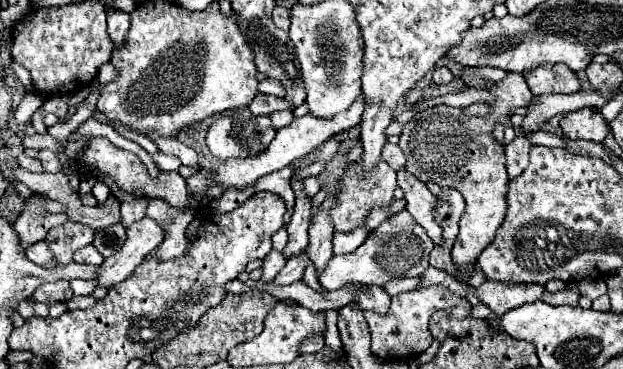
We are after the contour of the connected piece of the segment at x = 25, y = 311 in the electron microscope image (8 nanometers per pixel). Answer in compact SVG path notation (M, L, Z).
M32 296L32 298L26 298L24 302L20 302L20 306L16 308L16 312L18 312L24 320L28 320L28 318L36 316L36 314L34 314L34 304L36 304L36 298L34 298L34 296Z

